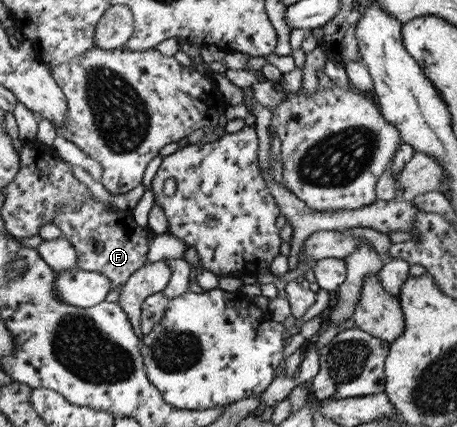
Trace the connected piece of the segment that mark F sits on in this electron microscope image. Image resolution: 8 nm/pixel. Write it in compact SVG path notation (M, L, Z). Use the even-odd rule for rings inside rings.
M92 197L85 199L80 207L71 203L61 207L51 223L57 225L63 233L62 237L74 246L77 255L76 269L105 275L111 289L124 284L137 269L146 264L149 238L155 236L148 226L136 224L132 211L104 205Z

